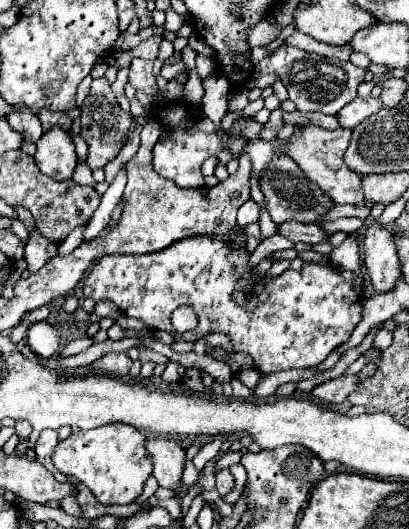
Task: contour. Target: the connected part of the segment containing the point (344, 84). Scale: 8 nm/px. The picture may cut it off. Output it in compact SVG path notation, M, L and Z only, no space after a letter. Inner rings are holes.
M281 45L275 53L265 57L255 71L259 73L277 73L283 85L289 91L289 99L295 103L299 111L321 111L327 115L335 115L341 107L357 97L357 87L365 75L365 69L355 67L351 61L339 61L333 57L323 57L317 53L307 53L297 47Z

